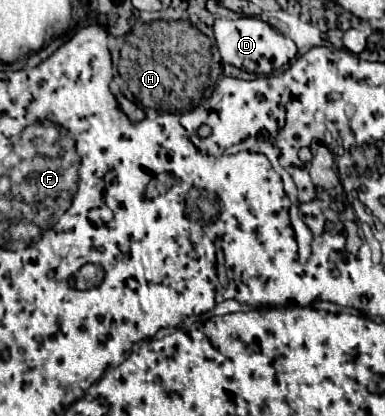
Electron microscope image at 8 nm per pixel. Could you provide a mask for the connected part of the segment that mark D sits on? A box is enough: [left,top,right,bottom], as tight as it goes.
[213,17,297,75]

